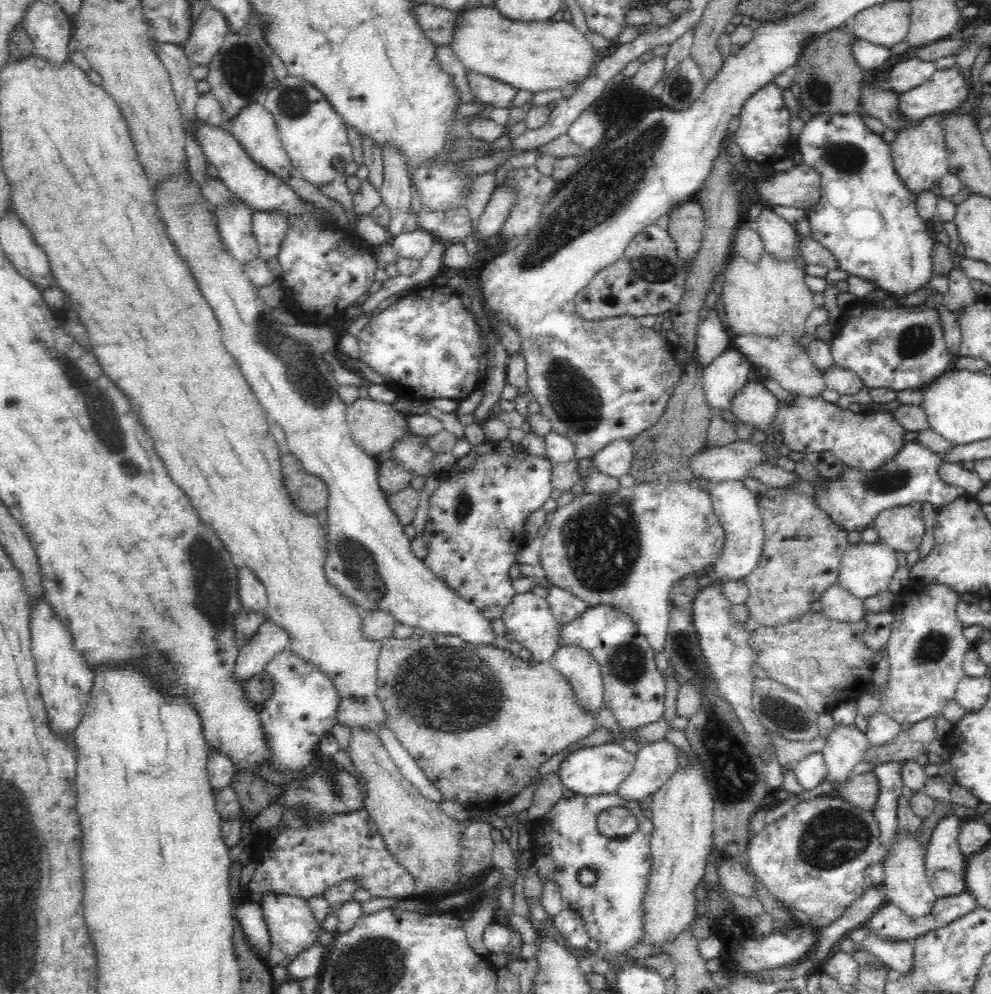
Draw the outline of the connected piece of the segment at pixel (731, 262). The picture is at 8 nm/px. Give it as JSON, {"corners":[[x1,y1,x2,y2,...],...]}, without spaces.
{"corners":[[764,252,757,263,748,263,744,257,732,254,723,267,724,285,722,286,722,304,727,316,726,326,732,335,758,335,780,338,786,341,798,341,804,334,804,322,816,305,813,292,804,283,804,271,798,268,795,260,778,260]]}

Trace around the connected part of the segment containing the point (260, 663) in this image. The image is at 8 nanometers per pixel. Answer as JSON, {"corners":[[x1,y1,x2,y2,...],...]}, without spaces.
{"corners":[[266,620,253,638,240,649,233,675,238,680,248,680,265,670,273,656,288,649,289,637,283,628]]}

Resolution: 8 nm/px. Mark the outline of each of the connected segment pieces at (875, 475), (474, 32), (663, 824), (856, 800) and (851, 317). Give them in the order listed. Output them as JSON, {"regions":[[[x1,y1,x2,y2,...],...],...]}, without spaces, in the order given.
{"regions":[[[906,441,904,448,878,470,864,471,846,467,839,477,827,479,825,487,817,488,814,500,847,533,852,530,863,531,868,527,868,522,876,519,884,510,908,506,913,501,922,505,930,503,939,509,963,496,965,488,952,486,940,478,938,469,942,463,946,463,942,454,920,445,917,441]],[[493,4,464,9,458,14,460,24,449,47,460,62,467,70,490,76,516,90,537,93,576,86,589,78,602,58,568,17,560,22,551,19,546,22,515,22,503,18]],[[693,754,685,766,677,763,672,776,656,790,652,809,652,876,644,895,644,932,654,946,664,949,695,918,694,893,703,880,706,858,713,849,714,801,701,762]],[[874,771,853,775,835,793,854,806,872,811,879,795,879,782]],[[856,297,842,308,842,324,829,345,834,365,853,371,868,388,922,389,952,369,937,307,888,308]]]}

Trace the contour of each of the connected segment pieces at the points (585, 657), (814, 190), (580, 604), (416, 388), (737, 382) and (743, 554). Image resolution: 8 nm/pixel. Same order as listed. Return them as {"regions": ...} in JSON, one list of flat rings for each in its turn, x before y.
{"regions":[[[560,645,548,663,568,679,578,704,589,712,599,712,604,705,603,678,600,665,590,651,578,645]],[[798,164,788,172,775,173,764,182,756,182,756,192,772,205,808,209,821,199,818,171]],[[553,586,549,589,547,601,551,613,561,625,571,623,579,614,590,607,586,600,574,596,559,586]],[[422,285,402,295,394,304,380,311,364,325,357,334,359,360,365,362,386,379,385,386,397,397,414,402,450,398,466,399,480,387,480,337,476,323,462,304,462,296,448,285]],[[726,349,703,370,705,402,714,414,732,412,734,396,745,388,754,368,745,354,738,349]],[[739,480,713,483,710,492,713,512,724,529,724,546,715,563,714,574,700,578,699,588,708,586,714,580,740,580,748,576,759,563,765,541,763,522,757,506,759,496,752,493]]]}

